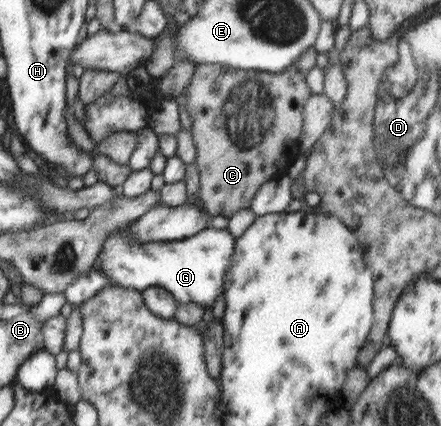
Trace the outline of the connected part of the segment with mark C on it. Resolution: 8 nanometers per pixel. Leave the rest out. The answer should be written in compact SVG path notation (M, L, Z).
M198 64L195 67L191 82L184 90L184 96L187 100L187 111L194 118L190 130L197 153L195 163L202 174L202 188L197 196L202 199L201 206L208 214L230 217L238 210L248 210L256 190L264 182L288 175L290 164L296 160L297 155L301 155L302 110L310 95L306 72L294 66L279 73L232 69L218 64Z

